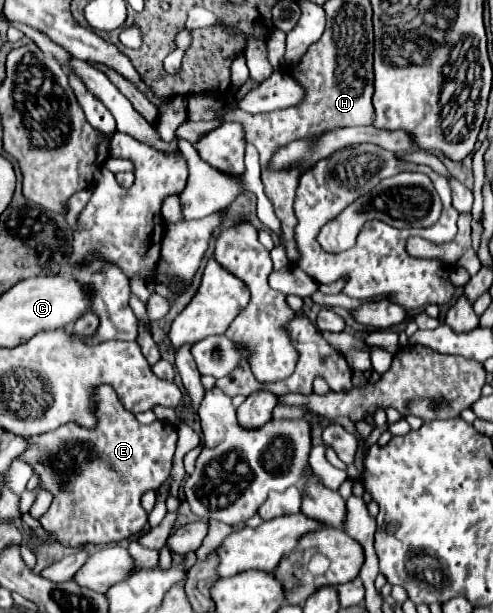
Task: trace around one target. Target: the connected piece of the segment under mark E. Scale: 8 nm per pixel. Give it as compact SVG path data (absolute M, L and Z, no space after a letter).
M101 385L97 389L97 429L83 429L75 423L61 425L55 431L43 433L39 437L29 437L31 447L21 455L31 463L33 471L41 477L43 489L55 495L51 509L39 519L41 525L51 531L63 545L83 545L83 543L111 543L137 535L147 525L147 513L141 507L141 495L149 489L159 489L171 471L171 459L177 445L177 431L169 423L153 421L151 425L141 425L133 413L129 413L113 387Z

